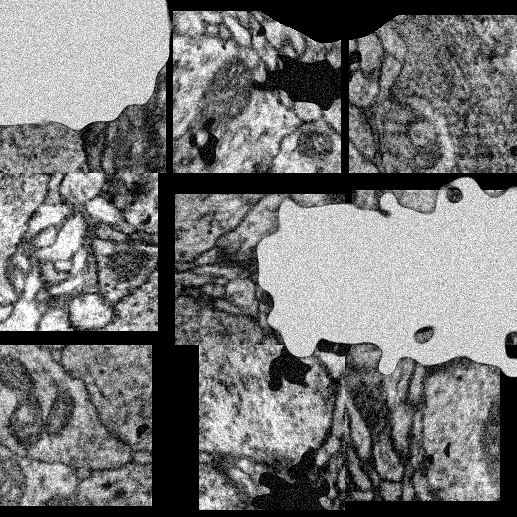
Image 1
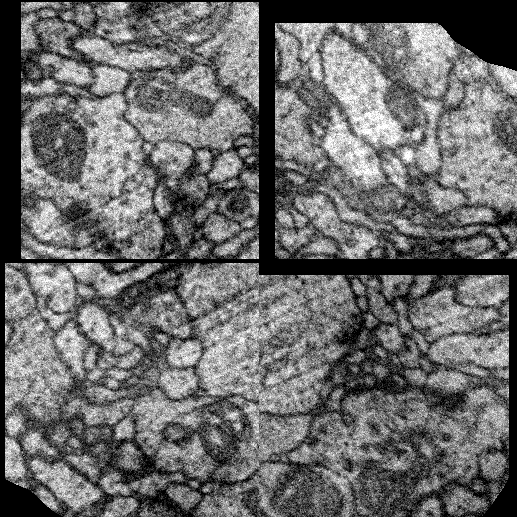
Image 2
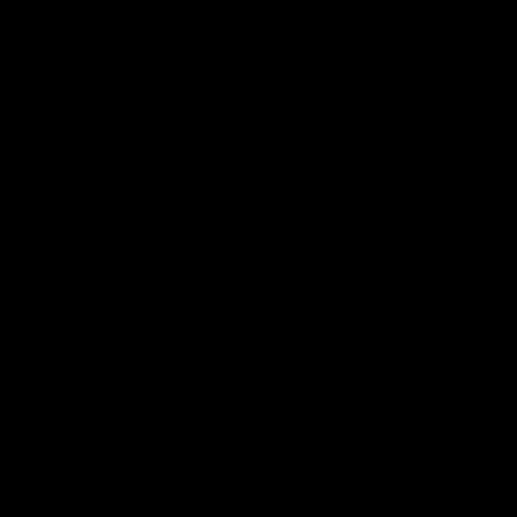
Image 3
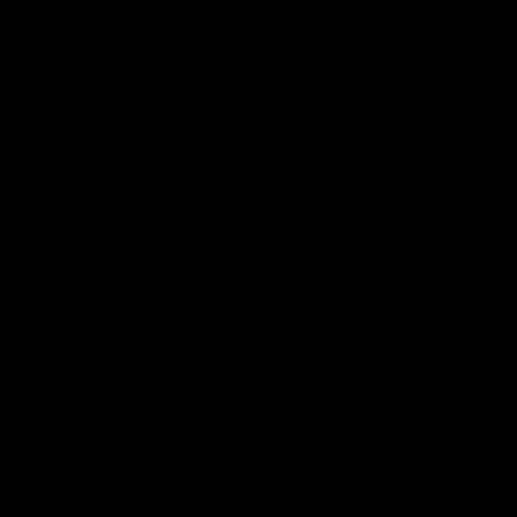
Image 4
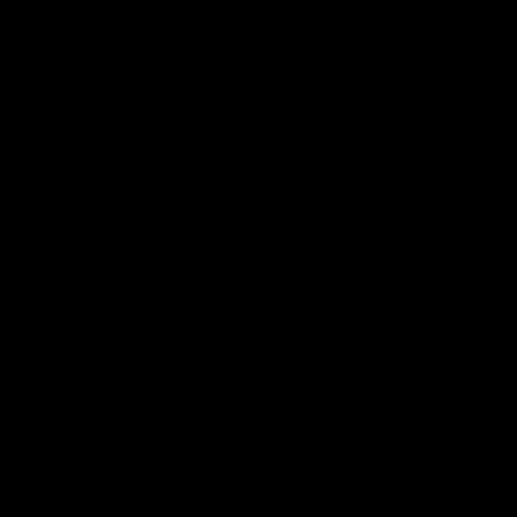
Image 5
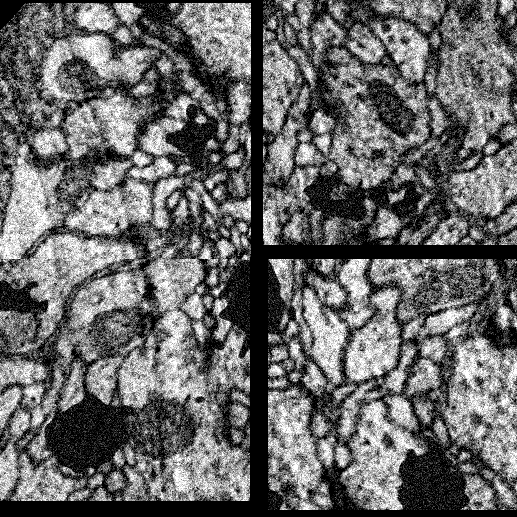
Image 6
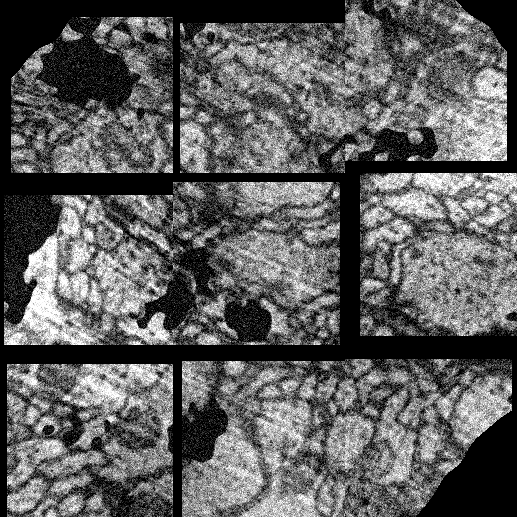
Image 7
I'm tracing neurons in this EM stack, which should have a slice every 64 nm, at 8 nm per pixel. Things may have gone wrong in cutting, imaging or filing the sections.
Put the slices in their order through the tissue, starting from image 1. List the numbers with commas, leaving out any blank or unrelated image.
1, 2, 6, 7

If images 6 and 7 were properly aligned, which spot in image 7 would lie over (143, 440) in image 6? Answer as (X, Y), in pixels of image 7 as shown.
(46, 388)

